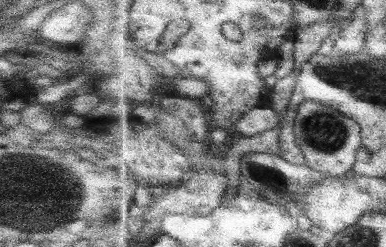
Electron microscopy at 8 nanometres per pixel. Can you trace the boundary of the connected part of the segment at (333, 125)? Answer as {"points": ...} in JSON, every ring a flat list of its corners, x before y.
{"points":[[312,100,304,101,298,106,294,134,306,163,322,178,345,178,346,173,352,171,358,163,358,154,364,143,363,127,355,119]]}

